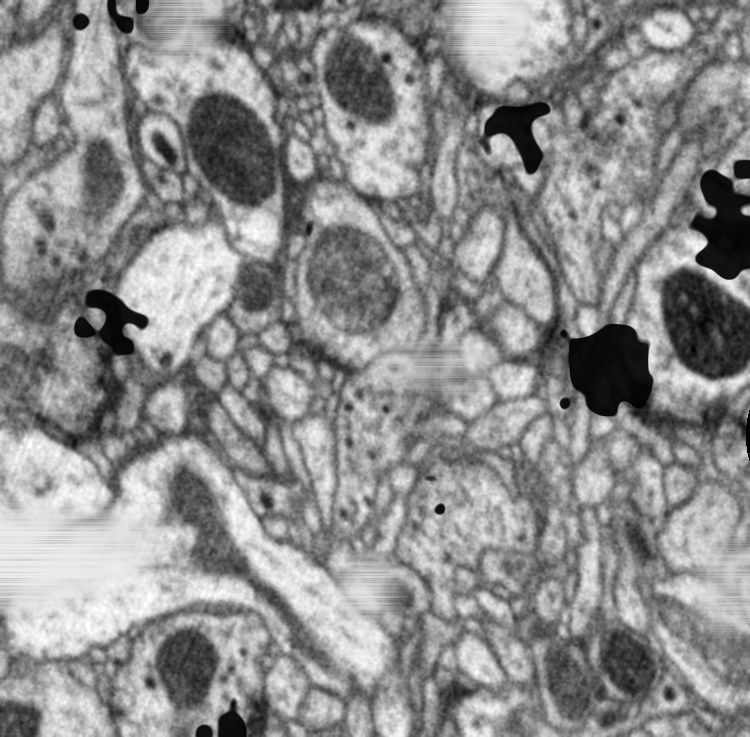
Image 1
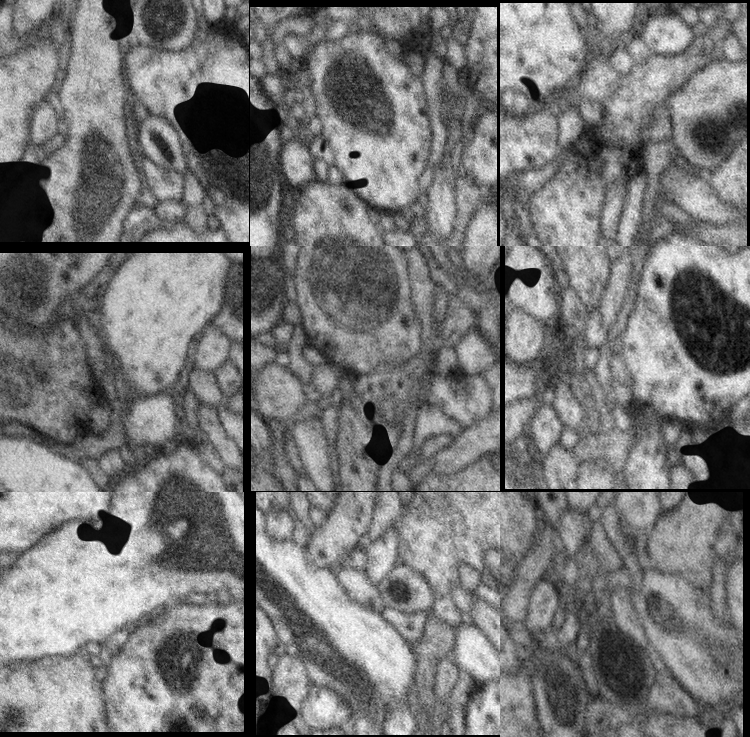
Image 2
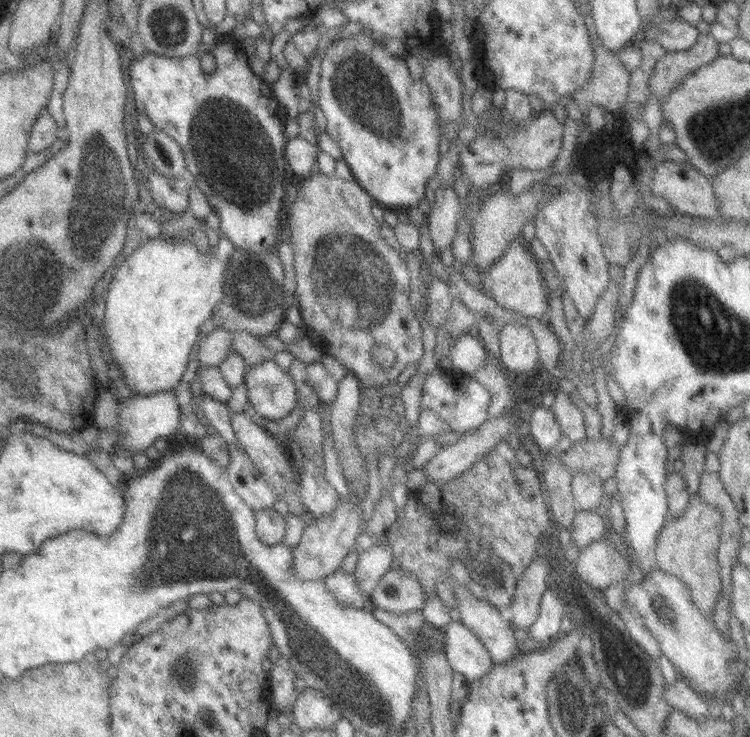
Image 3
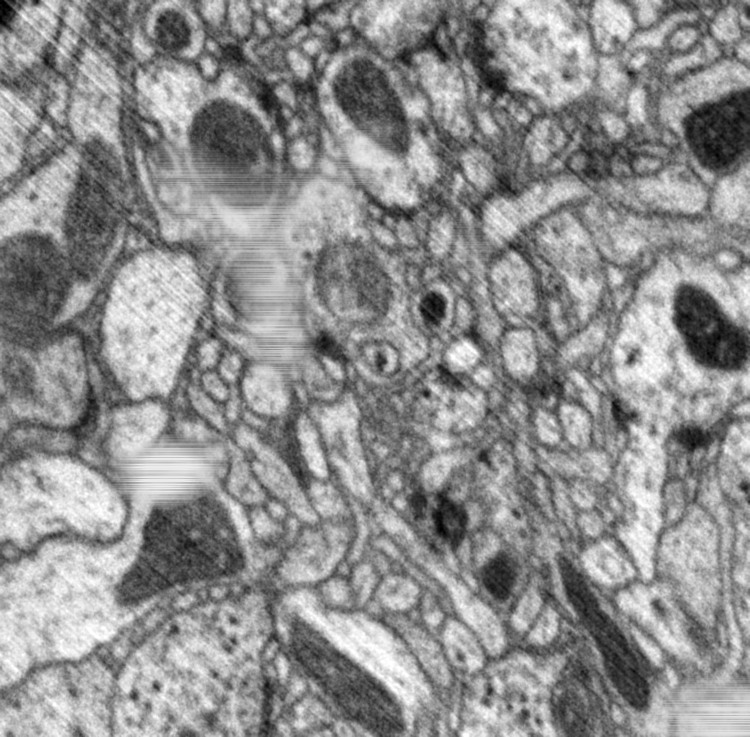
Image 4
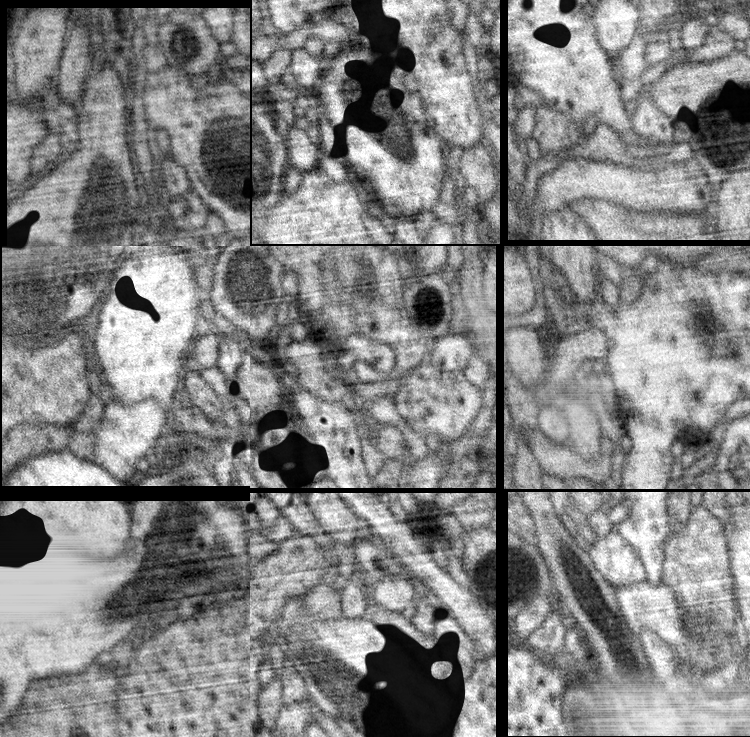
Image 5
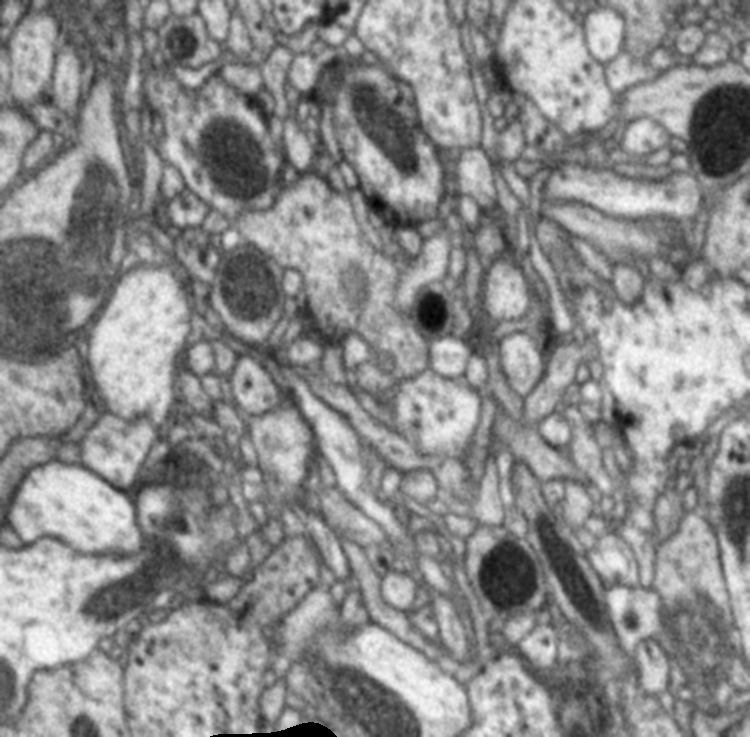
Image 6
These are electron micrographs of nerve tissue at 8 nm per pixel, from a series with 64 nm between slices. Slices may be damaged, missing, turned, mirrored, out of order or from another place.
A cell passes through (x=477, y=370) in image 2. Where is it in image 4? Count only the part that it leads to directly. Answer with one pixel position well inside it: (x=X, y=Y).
(x=462, y=354)

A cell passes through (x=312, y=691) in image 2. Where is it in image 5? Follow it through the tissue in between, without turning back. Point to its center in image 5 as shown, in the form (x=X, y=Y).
(x=291, y=720)

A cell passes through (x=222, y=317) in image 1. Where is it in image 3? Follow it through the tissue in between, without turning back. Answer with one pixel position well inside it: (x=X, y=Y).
(x=210, y=353)

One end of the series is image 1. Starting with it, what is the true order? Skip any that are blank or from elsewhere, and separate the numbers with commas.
1, 2, 3, 4, 5, 6

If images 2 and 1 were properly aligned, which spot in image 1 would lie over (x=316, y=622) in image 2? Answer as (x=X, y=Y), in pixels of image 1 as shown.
(x=310, y=624)

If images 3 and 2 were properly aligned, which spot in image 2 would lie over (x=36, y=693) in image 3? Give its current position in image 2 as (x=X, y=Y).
(x=30, y=687)

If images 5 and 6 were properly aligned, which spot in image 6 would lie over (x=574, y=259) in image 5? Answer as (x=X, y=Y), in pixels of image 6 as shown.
(x=571, y=262)

